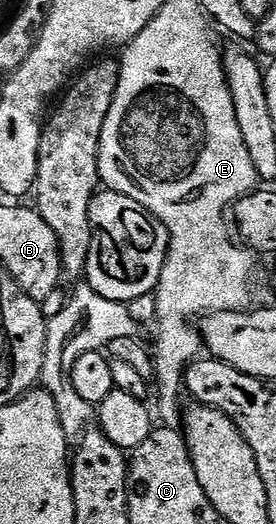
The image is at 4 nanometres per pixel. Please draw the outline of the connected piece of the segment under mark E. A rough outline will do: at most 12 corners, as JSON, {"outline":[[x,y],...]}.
{"outline":[[206,34],[121,51],[100,182],[164,224],[156,418],[184,422],[190,321],[249,310],[228,208],[260,179]]}

